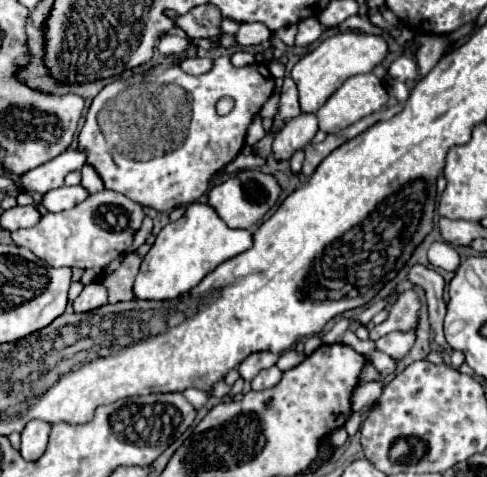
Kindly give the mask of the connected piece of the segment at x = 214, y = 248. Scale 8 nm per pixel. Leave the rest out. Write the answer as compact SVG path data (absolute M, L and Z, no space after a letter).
M192 202L184 216L166 224L156 236L154 246L144 256L140 272L134 282L136 298L144 300L172 300L178 294L192 290L208 272L224 260L248 250L252 246L252 232L228 228L218 212L206 202Z

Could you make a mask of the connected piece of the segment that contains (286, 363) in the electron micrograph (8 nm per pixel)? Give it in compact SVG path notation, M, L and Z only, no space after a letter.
M286 350L286 352L280 356L280 360L278 360L276 366L278 366L280 370L290 370L290 368L298 366L302 360L304 360L304 352L298 352L298 350Z

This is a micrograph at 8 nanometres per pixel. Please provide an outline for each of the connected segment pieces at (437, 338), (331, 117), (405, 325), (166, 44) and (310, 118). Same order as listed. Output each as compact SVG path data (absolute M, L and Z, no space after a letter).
M414 264L408 270L406 280L410 280L414 286L420 286L424 290L428 300L430 326L434 330L434 342L438 344L438 350L442 350L442 344L446 344L446 340L442 338L442 306L446 306L442 300L442 292L444 292L442 276L424 264Z
M372 72L348 78L318 110L322 132L340 132L360 118L380 110L388 102L388 92Z
M412 290L404 292L392 304L388 320L370 330L370 340L378 340L380 336L384 336L384 334L388 334L392 330L410 330L410 328L414 328L416 320L418 320L418 308L420 308L418 296Z
M166 34L166 36L162 36L160 42L158 42L158 52L162 52L162 54L178 56L178 54L182 54L186 48L188 48L188 40L186 40L184 36L178 36L178 34Z
M302 112L300 116L296 116L296 120L288 120L288 124L280 132L276 132L276 138L272 144L274 156L278 160L292 158L292 154L298 148L304 148L314 138L316 132L318 132L316 114Z

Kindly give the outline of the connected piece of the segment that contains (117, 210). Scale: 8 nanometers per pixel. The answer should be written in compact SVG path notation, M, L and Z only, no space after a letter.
M102 190L90 194L82 204L64 212L46 212L42 220L26 230L12 232L12 240L18 246L32 250L38 258L46 260L50 266L70 266L70 268L92 268L102 272L114 258L132 246L134 234L144 220L144 210L140 204L128 200L124 194Z

